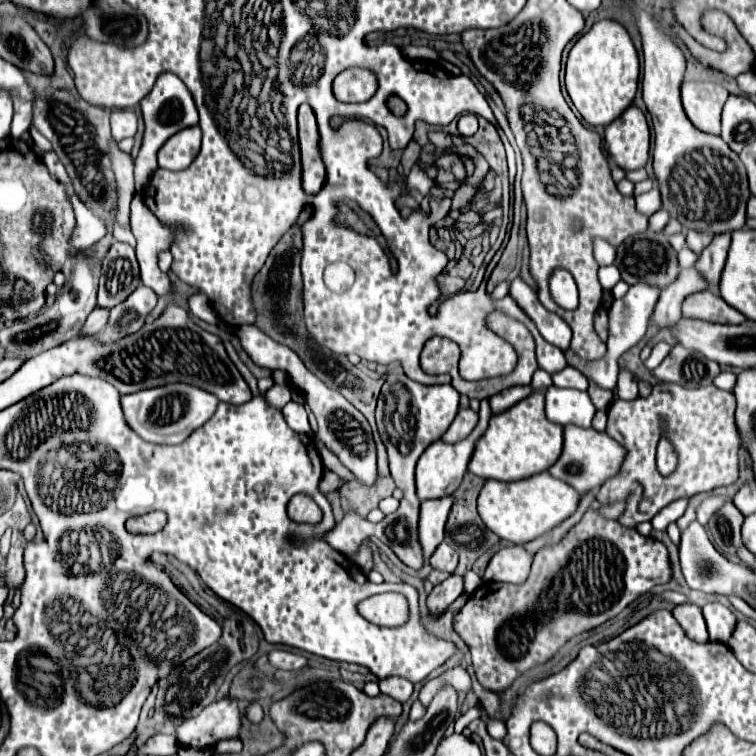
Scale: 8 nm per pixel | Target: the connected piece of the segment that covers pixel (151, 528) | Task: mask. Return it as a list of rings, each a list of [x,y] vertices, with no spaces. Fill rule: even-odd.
[[[148,512],[144,516],[132,516],[126,520],[126,530],[132,534],[154,534],[162,530],[166,516],[162,512]]]

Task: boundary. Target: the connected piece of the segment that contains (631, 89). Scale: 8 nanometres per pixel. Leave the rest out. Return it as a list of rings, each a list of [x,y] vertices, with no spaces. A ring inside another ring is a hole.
[[[598,20],[572,46],[566,62],[566,90],[590,126],[608,126],[634,100],[638,90],[640,60],[626,32],[616,20]]]

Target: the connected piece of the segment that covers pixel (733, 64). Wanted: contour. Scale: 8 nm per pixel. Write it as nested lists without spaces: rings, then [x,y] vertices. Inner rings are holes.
[[[728,24],[728,50],[726,52],[714,52],[714,50],[700,46],[684,30],[678,30],[678,34],[696,58],[700,58],[704,64],[710,64],[710,66],[726,72],[728,76],[738,76],[740,72],[752,70],[752,62],[754,62],[752,48],[744,42],[744,38],[740,38],[734,24]]]

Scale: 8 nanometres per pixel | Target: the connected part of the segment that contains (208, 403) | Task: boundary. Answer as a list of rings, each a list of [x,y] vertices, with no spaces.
[[[174,382],[168,386],[158,386],[152,390],[140,390],[136,394],[122,396],[122,410],[128,426],[144,440],[156,444],[180,444],[216,412],[218,402],[220,400],[214,394],[208,394],[198,386]]]

